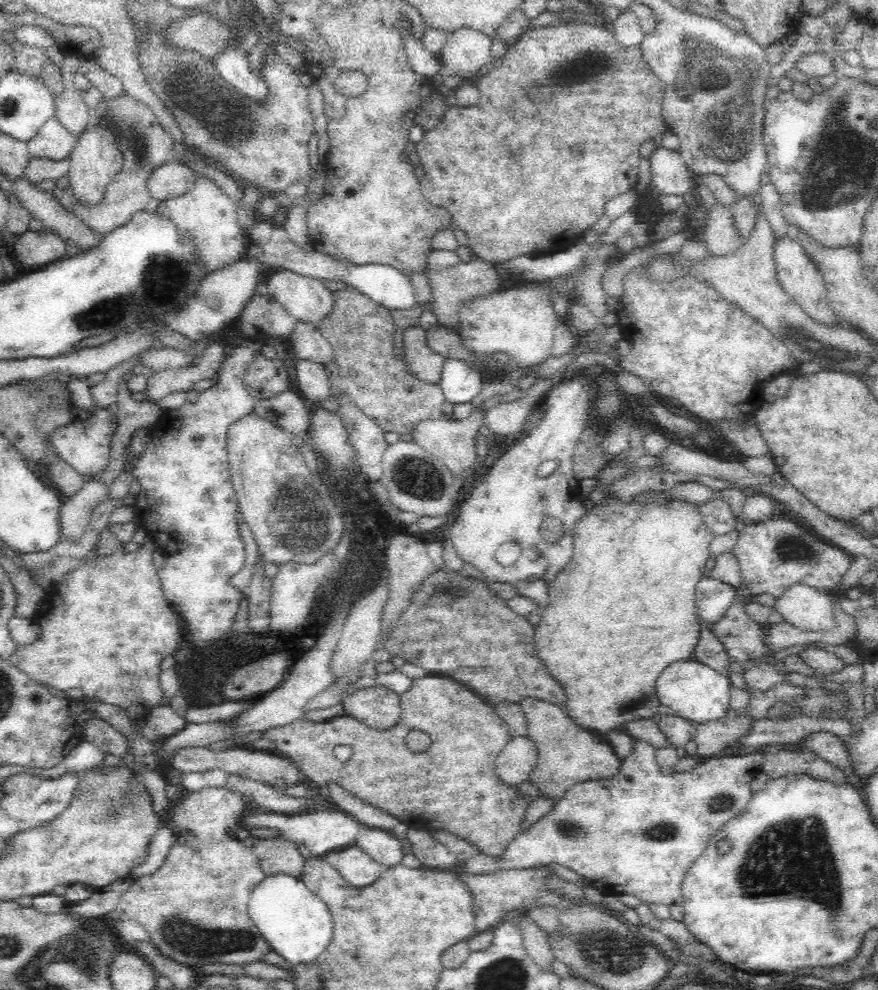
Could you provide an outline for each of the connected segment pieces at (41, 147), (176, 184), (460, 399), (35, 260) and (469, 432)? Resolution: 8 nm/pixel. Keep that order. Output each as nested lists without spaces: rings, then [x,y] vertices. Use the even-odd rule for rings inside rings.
[[[52,116],[32,138],[26,148],[32,160],[50,160],[54,164],[64,164],[70,160],[74,148],[78,144],[78,136],[74,136],[56,116]]]
[[[170,162],[156,168],[148,176],[144,184],[144,192],[150,200],[160,200],[162,204],[164,200],[172,200],[188,192],[192,188],[192,176],[194,172],[190,172],[186,166],[178,162]]]
[[[446,362],[442,372],[442,392],[450,404],[470,404],[482,392],[482,376],[466,362]]]
[[[50,230],[28,232],[18,238],[14,244],[16,258],[24,264],[24,268],[44,268],[58,260],[66,260],[66,242],[52,234]]]
[[[478,410],[476,414],[472,414],[466,420],[442,420],[442,418],[428,418],[428,420],[420,420],[414,430],[408,434],[408,438],[418,444],[428,456],[442,460],[452,472],[454,476],[460,476],[462,472],[466,472],[470,466],[476,464],[476,436],[480,432],[480,428],[484,426],[484,416],[482,410]]]

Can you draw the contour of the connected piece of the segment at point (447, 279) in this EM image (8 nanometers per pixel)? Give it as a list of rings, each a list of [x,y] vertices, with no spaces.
[[[474,260],[468,264],[458,264],[452,268],[428,268],[428,270],[420,270],[424,272],[424,278],[430,284],[430,312],[438,318],[440,326],[448,326],[452,328],[454,316],[456,316],[456,308],[462,300],[466,300],[466,296],[470,294],[482,294],[482,292],[492,292],[498,286],[498,270],[496,264],[484,262],[484,260]]]

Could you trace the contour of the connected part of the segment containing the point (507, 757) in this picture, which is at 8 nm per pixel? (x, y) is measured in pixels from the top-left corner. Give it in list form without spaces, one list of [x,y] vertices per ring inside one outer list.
[[[510,738],[494,764],[496,780],[508,788],[514,788],[528,780],[528,774],[534,770],[536,764],[538,758],[534,744],[528,742],[528,738]]]

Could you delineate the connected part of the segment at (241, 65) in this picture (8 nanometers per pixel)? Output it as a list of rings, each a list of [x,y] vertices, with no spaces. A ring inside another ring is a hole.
[[[250,34],[240,48],[236,46],[236,48],[224,52],[222,56],[214,58],[214,62],[218,64],[220,76],[224,76],[224,80],[228,80],[236,90],[240,90],[254,104],[264,106],[272,94],[270,86],[266,84],[266,80],[260,78],[260,74],[254,74],[248,68],[248,60],[246,60],[248,50],[252,50],[252,46],[256,46],[256,42],[258,42],[256,34]]]

